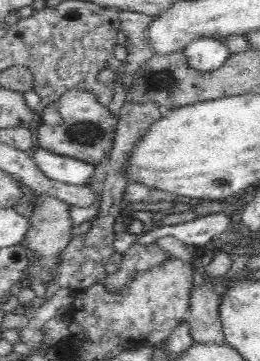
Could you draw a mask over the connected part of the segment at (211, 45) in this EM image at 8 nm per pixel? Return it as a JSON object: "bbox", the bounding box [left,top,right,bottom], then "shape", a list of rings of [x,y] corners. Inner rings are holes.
{"bbox":[184,38,230,75],"shape":[[[213,38],[195,39],[184,49],[188,66],[208,75],[220,73],[221,67],[230,58],[226,43]]]}

